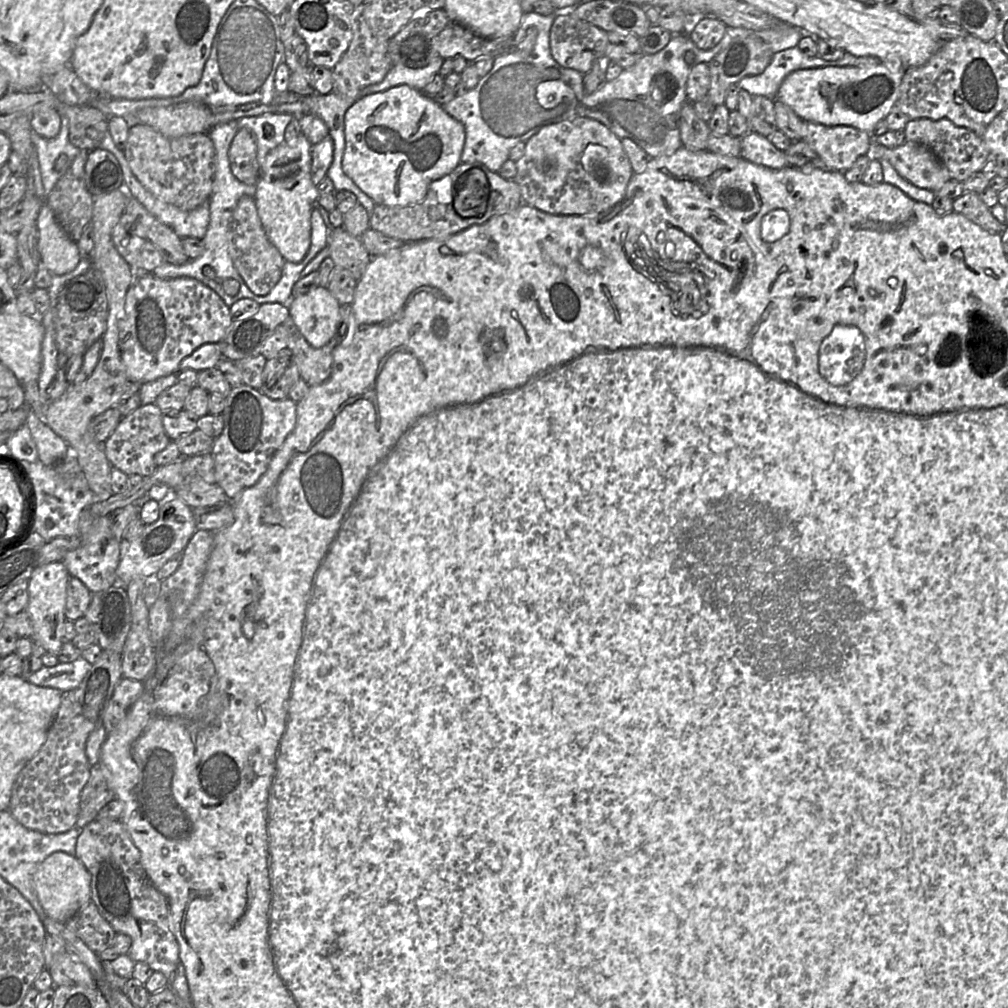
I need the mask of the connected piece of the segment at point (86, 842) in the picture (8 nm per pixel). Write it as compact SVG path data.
M94 819L81 831L76 843L75 856L84 864L91 875L91 901L116 933L131 938L128 953L134 962L144 962L153 971L161 972L169 981L180 964L179 944L172 931L170 910L166 897L152 883L129 832L121 820Z

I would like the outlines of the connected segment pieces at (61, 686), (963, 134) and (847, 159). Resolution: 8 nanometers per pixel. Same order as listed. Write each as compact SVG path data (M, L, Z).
M82 656L73 662L59 662L53 667L43 665L28 678L28 682L35 686L56 688L61 692L67 692L79 686L91 666L92 664Z
M946 118L910 120L904 128L904 133L906 141L917 142L930 149L947 168L951 179L960 182L968 179L972 174L980 172L987 160L992 157L981 135L968 128L957 126Z
M804 121L805 135L802 141L806 142L820 157L824 166L828 170L832 171L845 171L850 168L858 157L866 154L871 154L872 136L865 131L857 129L853 126L838 125L838 126L826 126L815 122Z

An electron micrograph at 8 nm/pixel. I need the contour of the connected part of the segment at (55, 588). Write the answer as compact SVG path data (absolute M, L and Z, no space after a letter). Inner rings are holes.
M62 561L51 562L36 568L28 580L29 601L26 611L33 627L32 640L39 640L46 652L57 656L63 645L62 631L66 620L67 584L70 574Z

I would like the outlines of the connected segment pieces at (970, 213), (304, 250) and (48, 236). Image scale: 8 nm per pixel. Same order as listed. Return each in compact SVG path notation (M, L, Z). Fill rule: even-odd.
M966 192L953 200L953 211L964 215L966 218L985 230L1001 234L1005 224L1001 224L991 213L980 194Z
M300 133L298 137L289 142L276 146L266 156L260 177L256 184L255 202L258 215L270 242L279 250L288 262L299 263L307 255L311 245L311 214L318 206L319 192L311 178L311 153L313 145Z
M44 203L38 220L38 251L40 259L53 275L64 275L73 271L82 256L77 242L61 227L52 209Z

